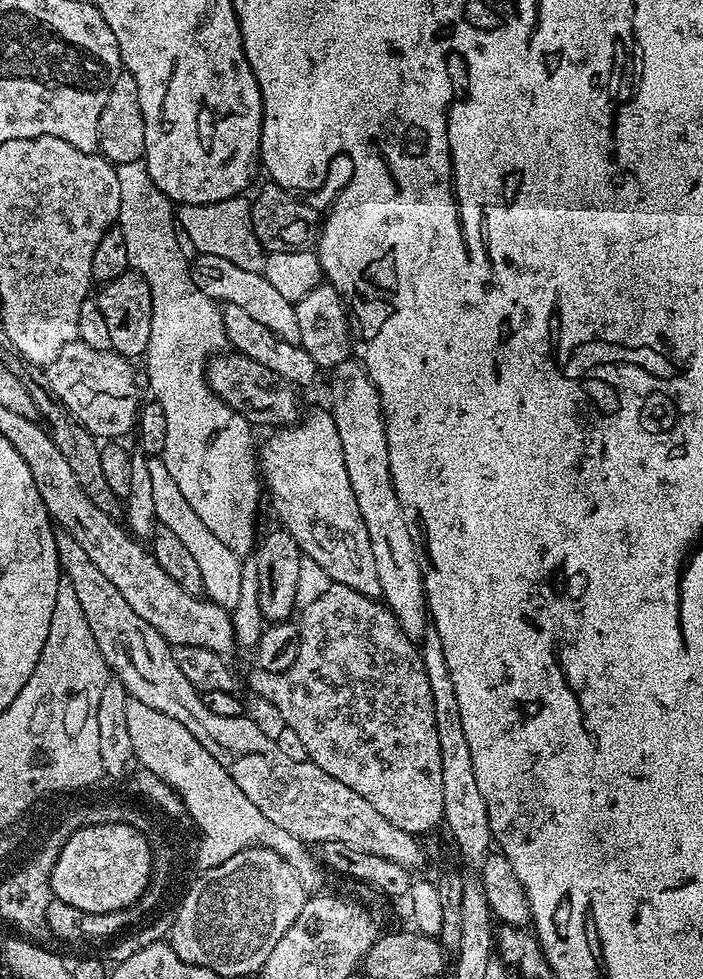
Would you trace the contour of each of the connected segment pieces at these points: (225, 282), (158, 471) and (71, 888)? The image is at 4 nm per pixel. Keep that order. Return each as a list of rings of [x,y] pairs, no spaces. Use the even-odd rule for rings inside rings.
[[[197,254],[190,261],[190,267],[194,286],[198,286],[198,290],[202,290],[202,294],[206,294],[217,302],[239,306],[241,310],[246,310],[246,314],[251,314],[256,321],[262,322],[262,326],[266,326],[266,330],[278,334],[278,338],[286,338],[286,342],[295,344],[300,342],[298,318],[294,314],[295,303],[287,300],[266,279],[263,271],[246,270],[242,264],[229,262],[226,258],[218,258],[214,254]]]
[[[149,459],[148,469],[150,482],[154,482],[154,506],[161,513],[168,512],[168,517],[166,517],[168,528],[174,530],[174,535],[184,543],[186,550],[194,554],[194,562],[198,562],[198,570],[202,570],[203,595],[213,600],[218,606],[229,610],[238,606],[241,557],[236,556],[234,550],[230,550],[230,546],[225,546],[219,538],[214,538],[213,532],[203,524],[202,518],[194,514],[190,502],[186,502],[184,492],[178,490],[178,482],[174,482],[170,470],[166,470],[163,459]]]
[[[91,824],[80,828],[62,846],[50,886],[55,899],[83,912],[117,912],[136,903],[152,876],[152,847],[147,836],[126,824]]]

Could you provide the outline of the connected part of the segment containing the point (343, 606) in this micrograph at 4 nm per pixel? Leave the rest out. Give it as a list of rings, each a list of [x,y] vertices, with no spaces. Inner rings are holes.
[[[331,583],[328,590],[320,597],[314,598],[314,602],[310,602],[310,606],[303,608],[302,616],[304,616],[304,620],[302,619],[298,658],[294,658],[290,670],[271,672],[253,667],[252,673],[248,676],[249,689],[247,691],[253,696],[261,696],[274,702],[274,706],[278,706],[278,710],[282,713],[284,726],[294,730],[294,734],[298,734],[302,746],[306,746],[308,759],[322,770],[326,770],[326,774],[330,774],[330,778],[338,778],[338,782],[350,786],[350,790],[354,790],[354,794],[362,794],[362,798],[366,798],[366,802],[370,802],[370,806],[374,806],[374,810],[378,810],[378,814],[382,814],[382,818],[386,818],[386,822],[394,822],[394,826],[398,826],[398,830],[406,830],[413,834],[430,831],[436,823],[439,825],[444,819],[442,750],[438,750],[438,726],[434,726],[434,698],[430,694],[430,678],[426,678],[426,666],[420,657],[419,647],[413,641],[408,640],[406,634],[402,634],[402,630],[393,618],[392,611],[388,609],[387,604],[370,596],[363,596],[358,590],[352,590],[350,586]]]

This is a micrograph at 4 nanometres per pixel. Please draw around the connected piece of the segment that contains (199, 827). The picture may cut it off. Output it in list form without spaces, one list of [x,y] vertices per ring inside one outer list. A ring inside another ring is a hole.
[[[129,698],[126,702],[126,722],[130,729],[133,757],[139,767],[152,771],[172,788],[179,803],[184,803],[191,823],[200,835],[197,842],[197,858],[194,861],[197,869],[213,868],[226,858],[234,858],[247,848],[269,848],[275,852],[286,850],[288,835],[282,826],[274,826],[242,790],[210,758],[210,754],[186,726],[174,722],[174,718],[166,718],[166,714],[158,714],[158,710],[150,710],[146,702],[138,702]]]

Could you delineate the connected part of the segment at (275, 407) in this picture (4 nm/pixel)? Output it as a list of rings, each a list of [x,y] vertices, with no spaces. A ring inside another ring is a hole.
[[[225,350],[212,357],[206,364],[208,385],[226,406],[240,412],[253,426],[265,424],[265,429],[275,430],[281,426],[297,423],[301,415],[300,404],[296,401],[297,389],[286,378],[274,374],[266,366],[246,358],[241,352]],[[300,412],[300,413],[299,413]],[[297,415],[297,416],[296,416]]]

